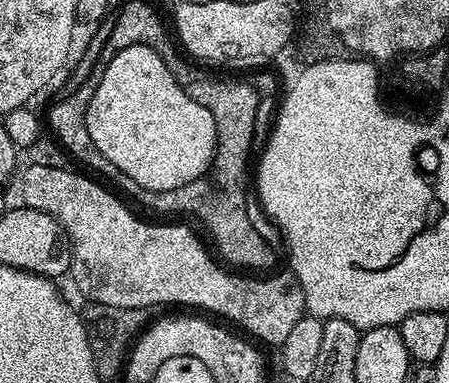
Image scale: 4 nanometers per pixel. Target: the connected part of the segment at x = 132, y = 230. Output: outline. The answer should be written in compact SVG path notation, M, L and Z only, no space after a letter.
M34 163L28 166L23 173L22 204L26 208L40 209L53 215L59 220L62 232L71 236L71 241L75 244L71 249L75 256L71 261L71 273L75 276L80 291L88 297L88 302L121 308L145 308L148 302L156 301L166 301L169 307L196 305L199 308L196 310L216 313L211 314L216 318L228 317L232 326L240 325L244 334L252 333L256 342L264 341L272 347L282 345L297 319L304 317L303 292L294 273L284 271L280 277L271 277L268 281L254 281L251 278L254 276L251 275L234 277L233 274L226 273L231 271L212 256L206 244L203 246L199 242L199 237L193 230L186 229L183 225L146 225L114 197L116 194L110 188L102 189L98 180L90 181L89 178L74 173L71 167L58 169Z

